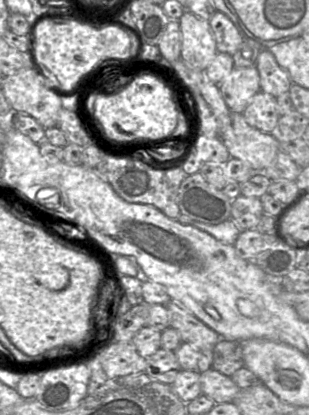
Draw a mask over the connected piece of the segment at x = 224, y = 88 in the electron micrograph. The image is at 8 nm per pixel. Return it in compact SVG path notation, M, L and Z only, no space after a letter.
M256 66L234 67L218 86L229 110L241 114L250 100L261 91Z

